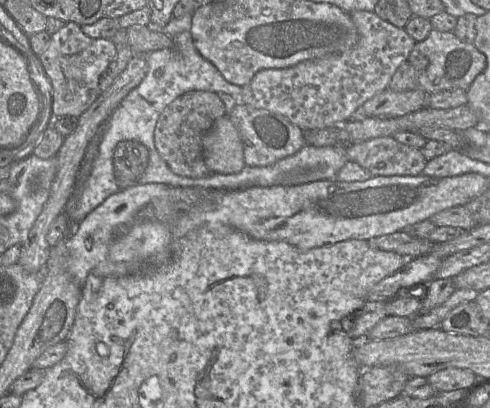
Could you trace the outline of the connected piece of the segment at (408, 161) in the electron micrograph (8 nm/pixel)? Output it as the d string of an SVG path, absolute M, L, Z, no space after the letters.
M394 136L347 144L347 157L373 176L420 175L427 162L421 149L405 145Z

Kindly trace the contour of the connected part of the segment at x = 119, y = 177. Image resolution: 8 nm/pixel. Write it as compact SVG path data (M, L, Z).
M125 140L117 144L114 150L114 168L117 184L125 189L137 184L149 162L148 148L134 140Z

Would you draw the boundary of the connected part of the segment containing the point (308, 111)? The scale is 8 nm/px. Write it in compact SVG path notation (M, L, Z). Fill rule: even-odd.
M351 11L349 15L358 31L358 42L350 49L327 57L301 62L292 67L258 71L250 83L242 87L238 103L268 110L286 117L302 131L340 126L358 116L365 102L389 88L398 67L408 60L416 41L405 31L381 19L373 11Z

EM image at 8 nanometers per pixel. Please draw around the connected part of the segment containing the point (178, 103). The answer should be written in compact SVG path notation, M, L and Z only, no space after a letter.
M189 91L168 104L159 115L154 130L154 144L161 159L177 175L200 178L211 172L203 158L203 137L214 122L226 115L219 95L208 91Z

